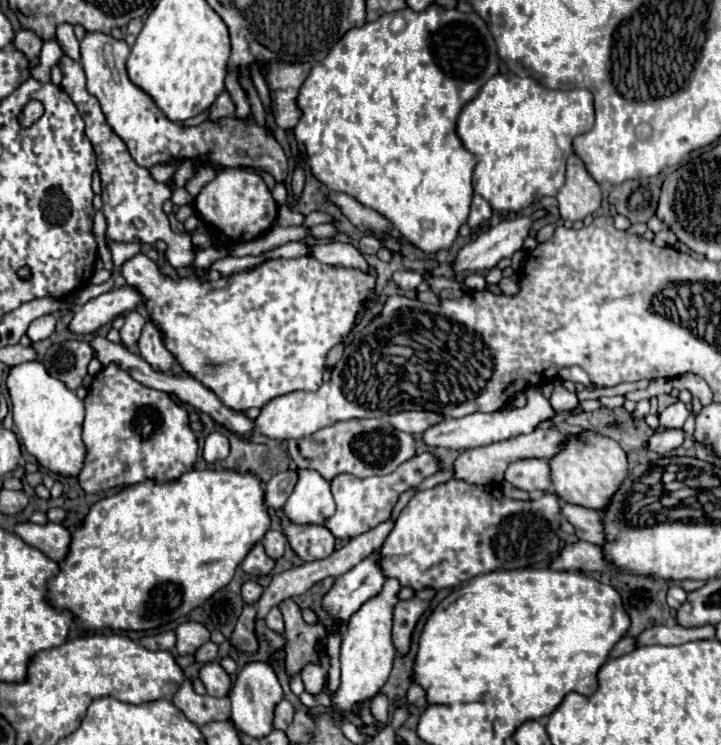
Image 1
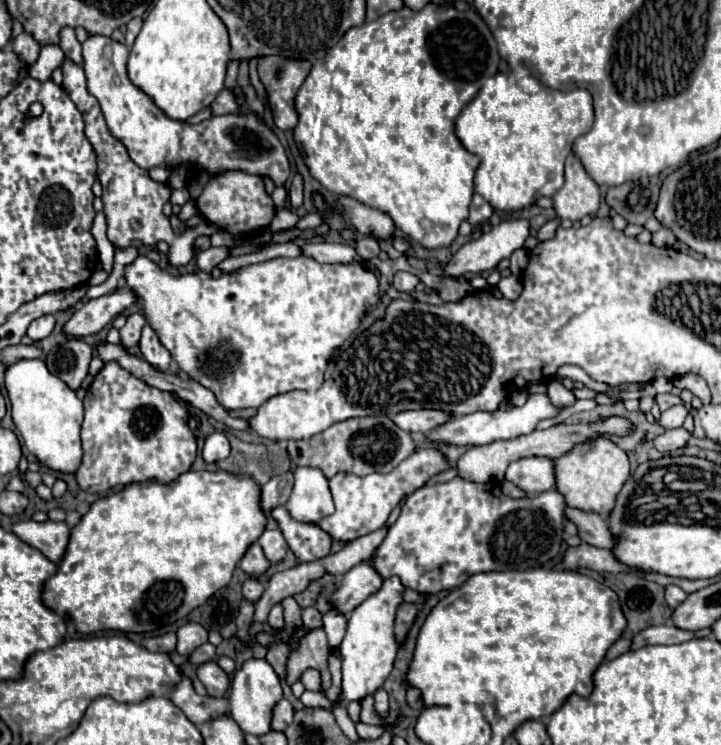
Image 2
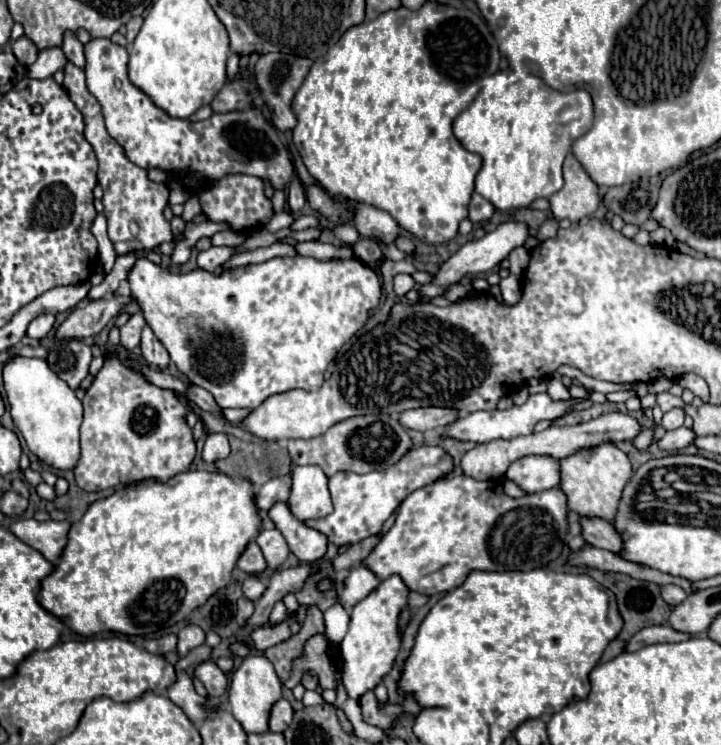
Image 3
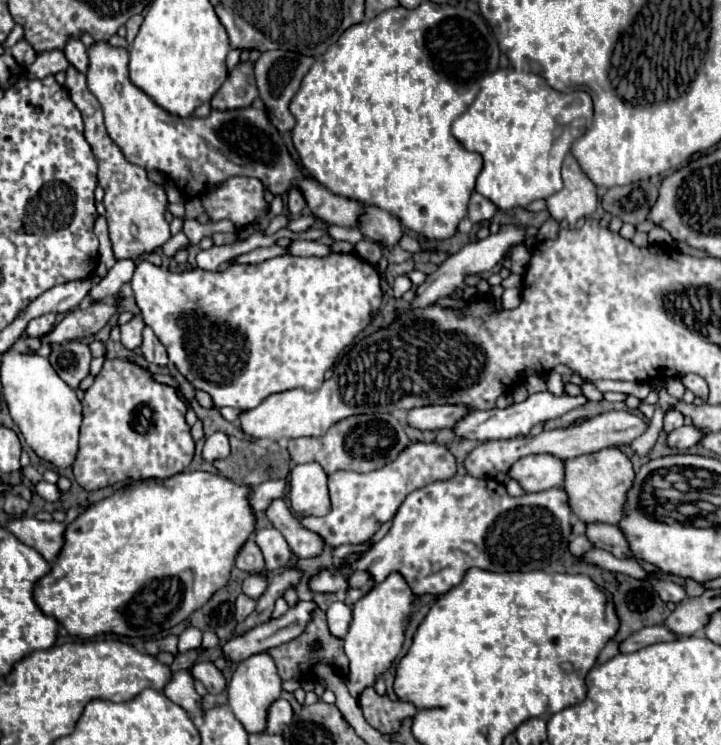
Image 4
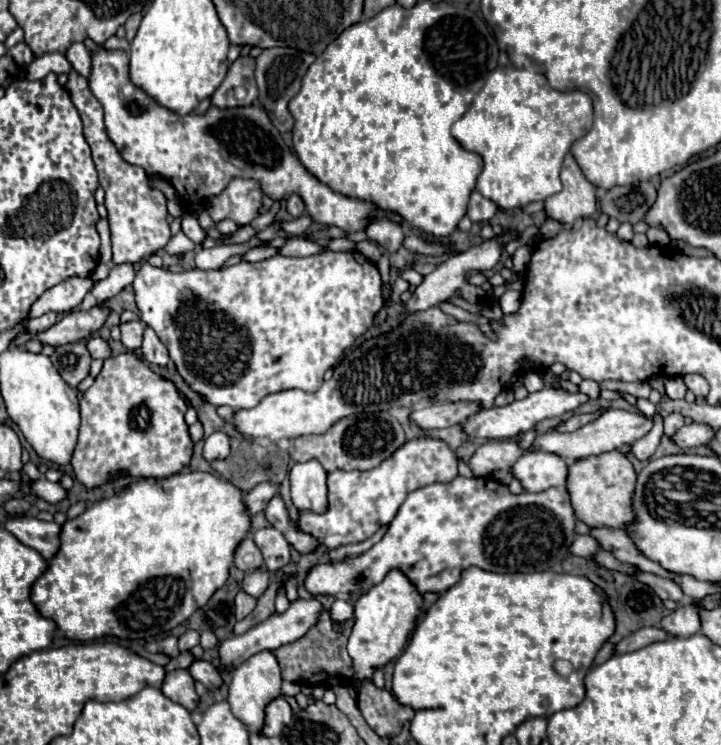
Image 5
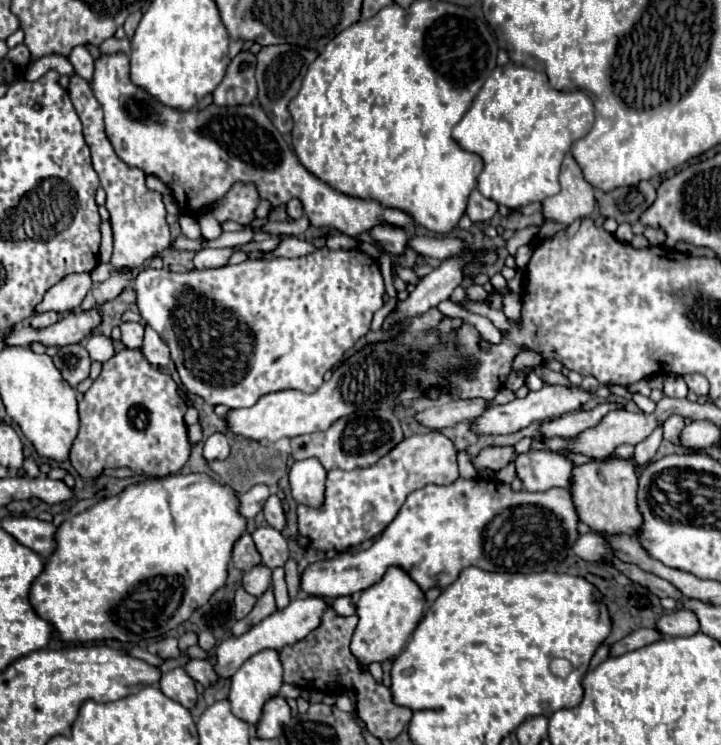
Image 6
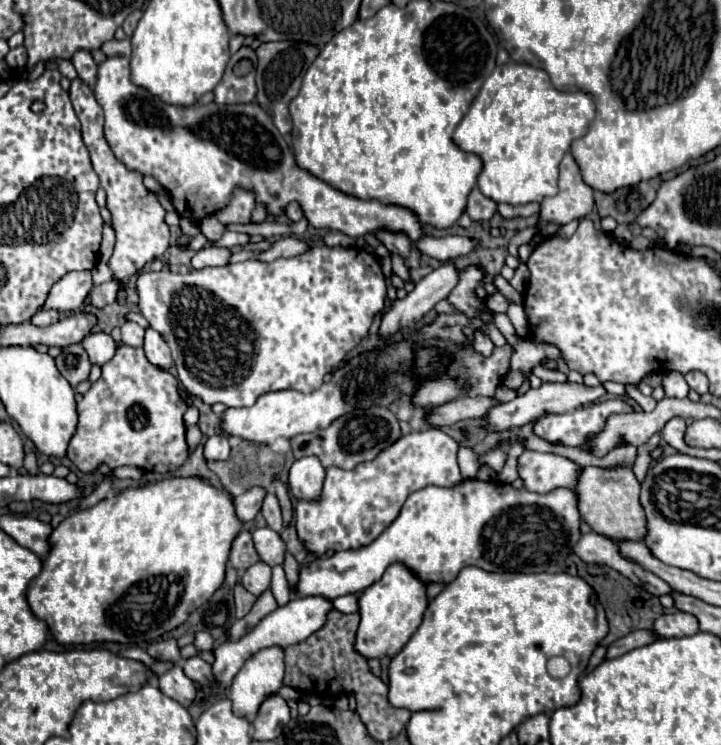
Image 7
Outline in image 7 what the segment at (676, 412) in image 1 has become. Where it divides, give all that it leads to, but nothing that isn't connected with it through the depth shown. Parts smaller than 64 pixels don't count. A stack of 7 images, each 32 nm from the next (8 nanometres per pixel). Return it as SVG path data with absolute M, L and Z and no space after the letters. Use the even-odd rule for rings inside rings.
M672 418L672 420L668 420L668 424L666 424L664 430L662 430L662 438L664 438L670 446L674 446L678 452L682 452L682 454L702 456L704 450L700 450L700 448L690 448L690 446L684 442L684 430L686 430L684 418Z

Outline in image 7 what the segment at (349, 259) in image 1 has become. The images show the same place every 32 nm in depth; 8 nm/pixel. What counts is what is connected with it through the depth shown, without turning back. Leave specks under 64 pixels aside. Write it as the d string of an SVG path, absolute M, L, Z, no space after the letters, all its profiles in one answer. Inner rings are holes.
M286 236L286 238L276 240L276 244L274 244L270 250L260 252L260 254L258 254L258 260L262 260L262 262L272 262L272 260L276 260L276 258L292 258L292 256L304 254L306 250L310 250L310 246L308 246L304 240L300 240L300 238L296 238L296 236Z

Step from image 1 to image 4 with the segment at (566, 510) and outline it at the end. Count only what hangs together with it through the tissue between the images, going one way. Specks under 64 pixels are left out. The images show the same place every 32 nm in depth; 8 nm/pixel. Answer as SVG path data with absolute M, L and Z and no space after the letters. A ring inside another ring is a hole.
M586 524L586 538L592 542L594 548L602 548L612 552L618 558L634 560L628 548L628 542L618 526L612 524Z

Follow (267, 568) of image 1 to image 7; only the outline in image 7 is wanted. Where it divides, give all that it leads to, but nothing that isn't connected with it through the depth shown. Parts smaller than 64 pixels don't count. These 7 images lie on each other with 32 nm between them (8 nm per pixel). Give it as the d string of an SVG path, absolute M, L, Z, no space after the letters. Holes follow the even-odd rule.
M242 530L236 540L232 542L232 550L230 550L230 564L238 570L248 570L252 564L256 564L260 560L254 544L252 544L252 534L248 530Z

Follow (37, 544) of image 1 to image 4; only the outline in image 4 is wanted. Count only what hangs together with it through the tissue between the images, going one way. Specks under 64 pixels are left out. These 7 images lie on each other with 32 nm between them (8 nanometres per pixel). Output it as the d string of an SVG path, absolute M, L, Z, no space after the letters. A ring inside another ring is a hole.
M71 508L64 522L40 522L36 518L18 518L8 522L8 530L26 546L38 550L48 562L54 562L64 546L64 530L78 516L78 509Z

